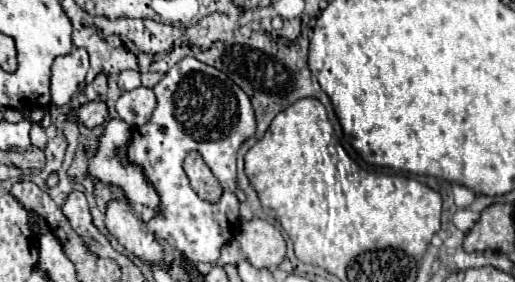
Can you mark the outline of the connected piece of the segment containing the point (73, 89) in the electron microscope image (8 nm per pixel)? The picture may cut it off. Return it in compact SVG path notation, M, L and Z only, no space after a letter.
M74 48L70 54L54 60L50 94L56 106L64 106L72 100L72 96L82 88L88 68L88 52L82 48Z

